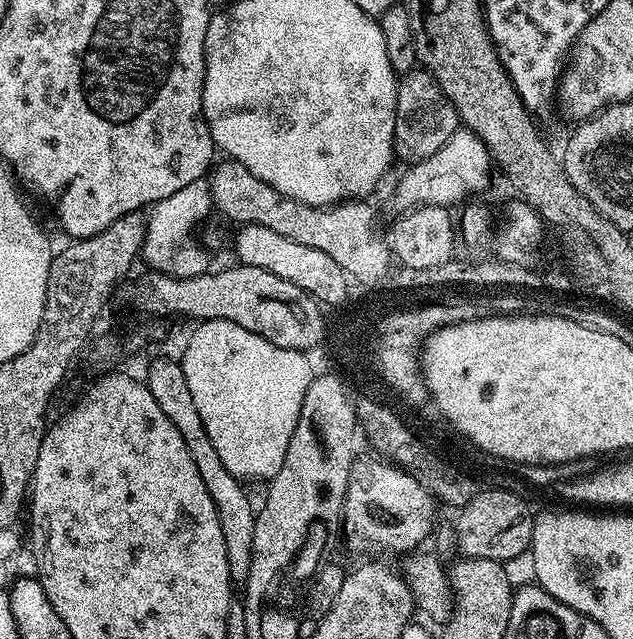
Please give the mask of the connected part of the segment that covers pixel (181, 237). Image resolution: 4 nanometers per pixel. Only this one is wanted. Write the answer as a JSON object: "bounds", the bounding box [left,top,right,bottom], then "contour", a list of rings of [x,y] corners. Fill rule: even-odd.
{"bounds":[142,179,212,276],"contour":[[[206,179],[189,182],[189,186],[177,190],[177,194],[169,194],[169,198],[161,198],[161,202],[150,205],[146,213],[147,233],[142,251],[144,257],[151,259],[150,267],[156,272],[168,272],[171,276],[199,276],[208,271],[208,253],[196,241],[196,245],[191,241],[191,231],[195,224],[202,225],[212,212],[211,186]]]}

